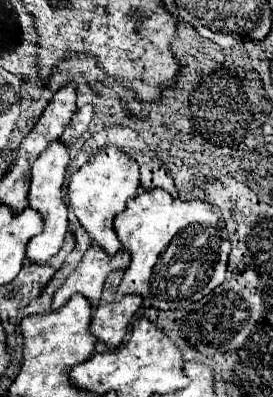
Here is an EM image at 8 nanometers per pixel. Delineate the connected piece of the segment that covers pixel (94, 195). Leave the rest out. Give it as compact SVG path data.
M108 145L104 147L104 153L98 153L90 157L72 177L68 183L68 197L72 203L72 209L82 223L82 227L90 233L92 241L102 245L106 253L116 253L120 249L120 239L112 227L112 219L116 213L120 213L126 207L126 201L136 195L140 189L140 171L132 157L128 157L124 151Z

